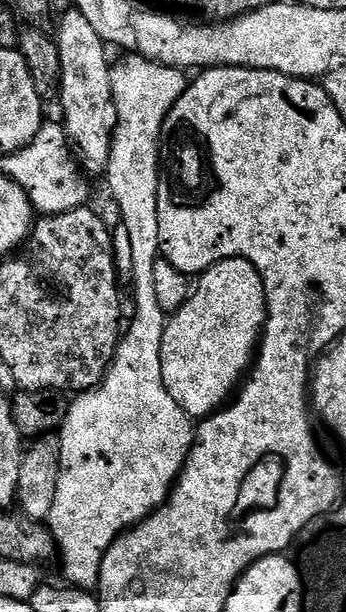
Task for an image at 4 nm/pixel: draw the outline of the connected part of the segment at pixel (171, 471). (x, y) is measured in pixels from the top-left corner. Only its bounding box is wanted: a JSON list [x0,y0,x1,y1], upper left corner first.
[47,55,191,591]

